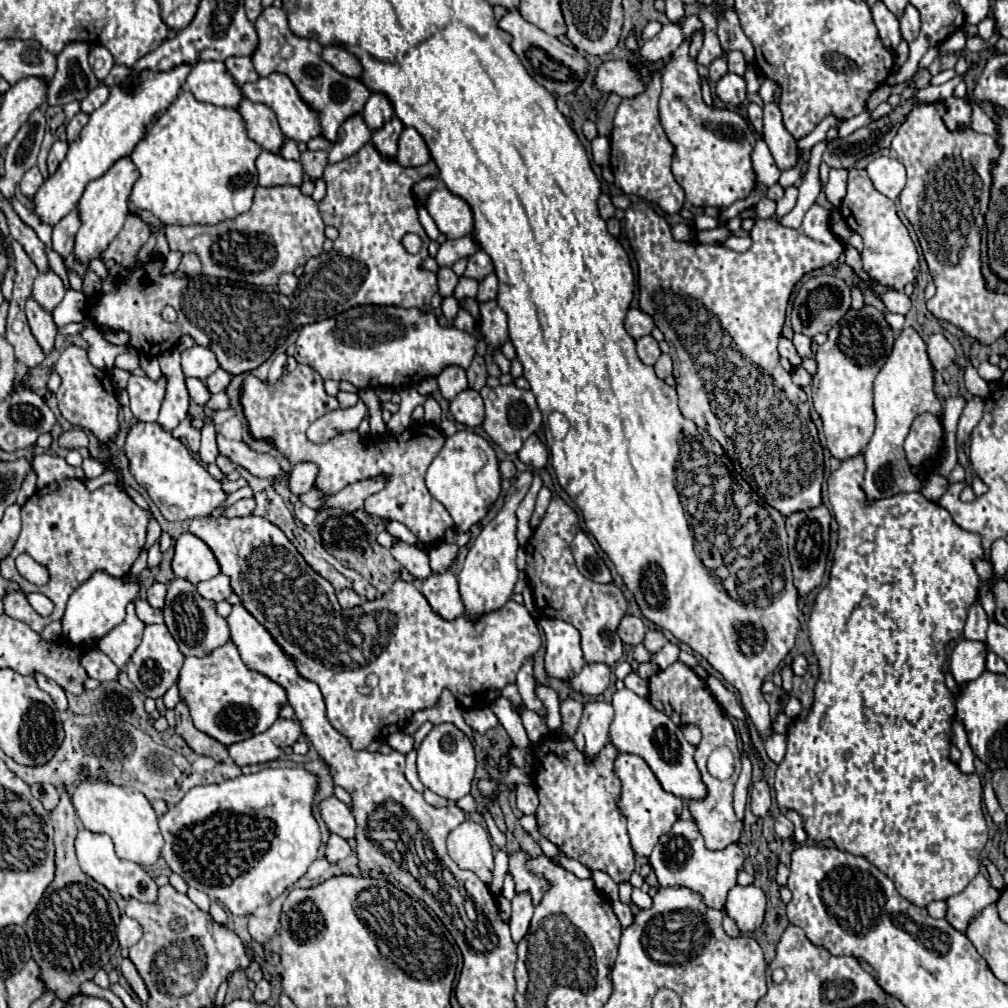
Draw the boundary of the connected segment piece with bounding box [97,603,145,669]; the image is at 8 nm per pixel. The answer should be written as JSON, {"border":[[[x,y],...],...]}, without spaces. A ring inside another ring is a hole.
{"border":[[[129,603],[127,605],[127,617],[121,625],[113,627],[101,641],[99,641],[99,649],[117,665],[117,667],[125,667],[127,659],[133,655],[133,651],[139,647],[139,639],[143,637],[143,629],[145,623],[135,615],[135,605]]]}

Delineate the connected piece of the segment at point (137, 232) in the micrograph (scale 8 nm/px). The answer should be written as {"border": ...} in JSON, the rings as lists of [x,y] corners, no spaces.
{"border":[[[129,215],[123,229],[119,231],[119,235],[111,243],[111,247],[101,255],[101,259],[103,261],[113,259],[115,263],[123,263],[125,267],[133,269],[131,259],[135,259],[135,251],[145,243],[145,237],[149,235],[147,229],[149,227],[139,217]]]}

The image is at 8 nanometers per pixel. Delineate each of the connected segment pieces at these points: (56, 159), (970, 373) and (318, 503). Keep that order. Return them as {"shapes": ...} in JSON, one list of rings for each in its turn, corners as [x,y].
{"shapes":[[[[55,141],[51,151],[49,151],[49,157],[47,157],[47,167],[49,167],[49,175],[53,175],[59,167],[59,163],[65,159],[67,155],[67,143],[65,141]]],[[[963,359],[961,361],[961,367],[963,367],[963,373],[965,373],[965,387],[971,395],[979,395],[979,397],[987,397],[989,395],[989,383],[983,381],[977,373],[977,369],[971,365],[969,359]]],[[[313,487],[311,491],[299,495],[299,501],[301,501],[303,505],[315,509],[315,511],[319,511],[319,509],[323,507],[323,499],[325,499],[325,495],[319,495],[319,489],[315,489],[315,487]]]]}

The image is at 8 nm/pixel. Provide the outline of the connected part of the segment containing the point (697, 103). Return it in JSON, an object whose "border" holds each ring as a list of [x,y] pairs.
{"border":[[[687,41],[669,57],[661,75],[661,85],[661,125],[675,145],[673,175],[683,187],[687,201],[695,207],[727,209],[737,199],[747,197],[751,187],[755,187],[755,173],[751,167],[751,151],[755,145],[753,131],[739,113],[705,105],[697,63],[689,57]]]}

